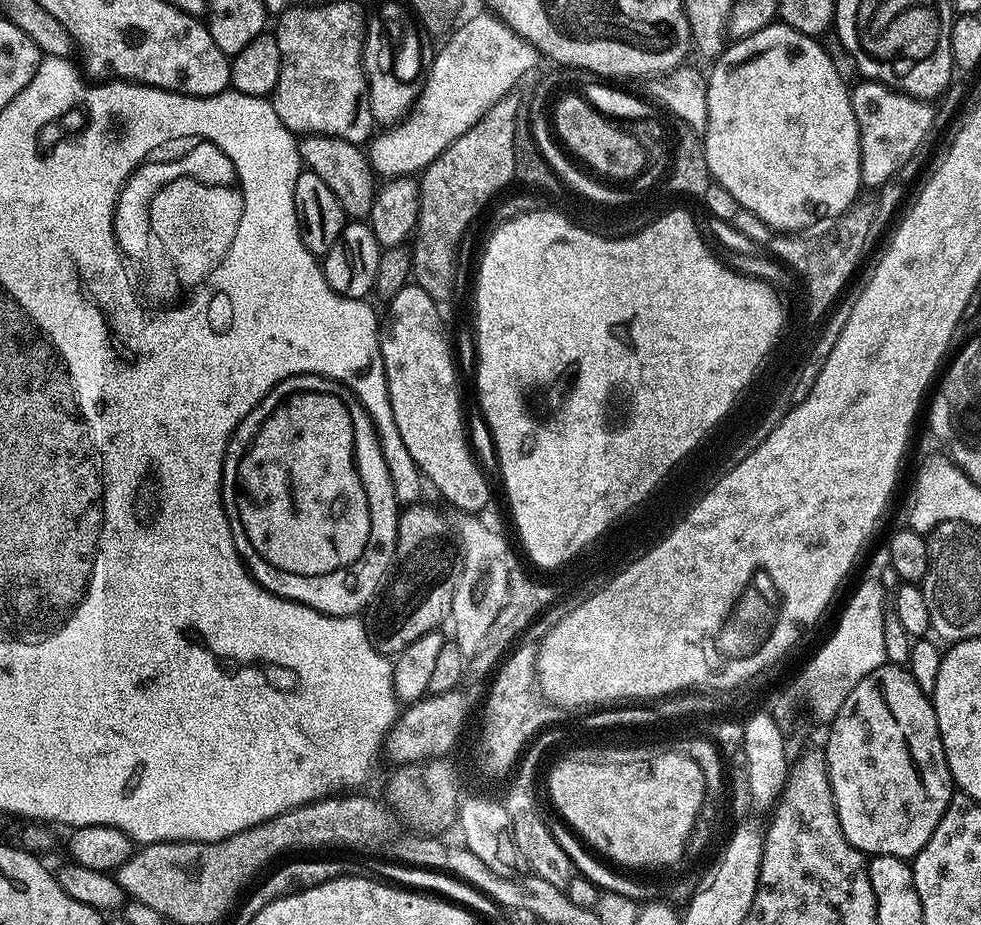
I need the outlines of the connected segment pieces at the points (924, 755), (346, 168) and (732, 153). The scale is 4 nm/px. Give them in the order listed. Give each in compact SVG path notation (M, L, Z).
M885 662L850 690L829 728L832 729L828 732L828 741L822 744L822 751L828 764L838 822L842 822L842 834L846 834L850 846L869 857L890 854L908 860L919 854L922 846L930 842L930 834L934 834L954 795L952 775L929 693L918 690L918 682L914 682L907 667Z
M311 134L305 135L299 141L299 145L300 158L306 165L307 171L318 174L318 178L322 178L322 182L326 182L326 186L330 186L330 190L334 190L334 198L338 198L345 217L356 222L367 221L368 215L372 212L378 180L373 173L365 149L361 145L351 144L337 136Z
M773 22L750 34L746 38L729 43L722 53L715 57L712 73L707 73L708 97L708 125L702 133L704 149L706 150L706 166L708 174L715 183L721 184L740 204L741 209L757 215L762 222L769 225L772 230L780 234L791 234L800 231L801 228L809 228L819 220L829 220L838 214L842 214L847 208L857 203L861 195L862 181L860 178L860 135L858 134L858 122L854 118L854 106L852 105L852 93L849 85L844 85L832 56L820 45L821 41L815 36L807 36L798 30L794 30L789 24Z

